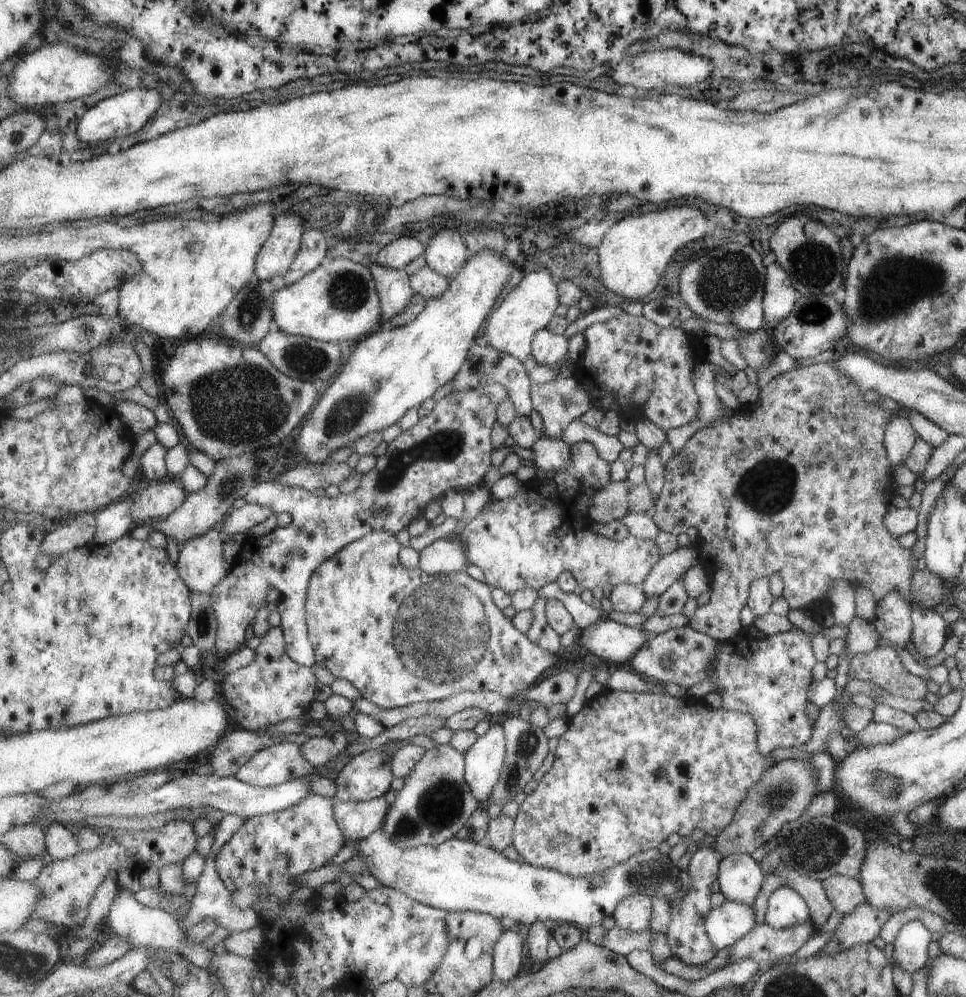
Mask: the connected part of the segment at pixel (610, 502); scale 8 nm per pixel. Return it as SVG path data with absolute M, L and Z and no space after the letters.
M628 479L611 481L609 486L601 489L590 506L590 520L607 524L613 520L621 521L630 512L630 492L632 484Z

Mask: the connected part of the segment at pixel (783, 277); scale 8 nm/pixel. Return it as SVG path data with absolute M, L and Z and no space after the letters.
M777 261L768 265L763 312L769 328L773 328L789 314L798 292L792 287L789 275Z

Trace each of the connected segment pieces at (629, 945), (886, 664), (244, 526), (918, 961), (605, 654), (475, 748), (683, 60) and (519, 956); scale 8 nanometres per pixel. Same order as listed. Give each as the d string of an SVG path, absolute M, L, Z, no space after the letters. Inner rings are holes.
M617 924L607 931L602 940L602 946L615 951L617 954L627 956L635 949L650 950L653 937L654 934L649 929L632 931Z
M883 645L881 647L873 647L868 651L860 651L852 654L848 663L848 670L846 673L846 684L853 680L871 681L879 688L901 698L908 698L909 700L919 700L924 698L927 692L925 683L928 680L921 680L921 678L914 676L907 672L903 664L899 661L897 653L891 646Z
M246 503L240 509L233 508L218 528L226 542L231 535L246 533L247 530L259 528L259 524L263 520L271 518L271 514L276 515L277 512L274 512L270 506Z
M917 920L901 925L892 943L892 962L909 974L925 965L929 934L927 928Z
M607 618L582 630L579 644L602 659L621 665L631 660L651 636L639 627Z
M493 725L466 752L466 779L477 800L487 805L500 781L508 750L503 725Z
M673 48L673 50L657 50L657 52L643 52L637 54L633 60L629 62L621 62L615 72L613 78L619 84L633 84L637 88L657 88L663 90L667 86L693 86L695 82L703 82L707 80L715 70L715 62L707 56L699 56L693 52L685 52L681 48Z
M519 923L504 930L494 950L494 973L497 981L512 981L523 972L523 963L528 959L523 952L528 926Z

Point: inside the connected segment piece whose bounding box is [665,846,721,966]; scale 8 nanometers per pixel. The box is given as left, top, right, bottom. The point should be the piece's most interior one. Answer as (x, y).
(686, 931)

